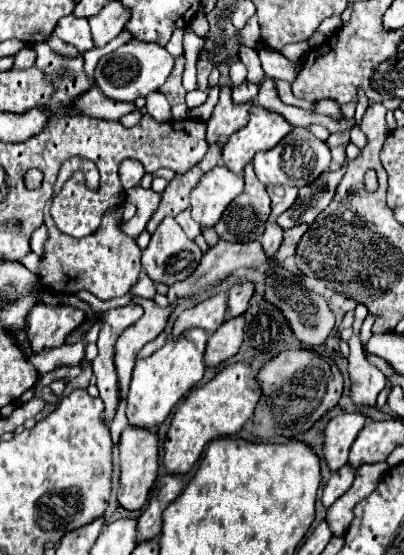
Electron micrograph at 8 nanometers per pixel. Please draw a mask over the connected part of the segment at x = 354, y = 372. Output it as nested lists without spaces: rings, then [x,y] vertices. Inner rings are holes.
[[[365,306],[355,308],[355,322],[353,322],[353,336],[349,340],[349,380],[351,380],[351,400],[355,406],[373,406],[377,394],[385,388],[387,380],[381,370],[377,370],[371,362],[367,362],[361,350],[359,328],[367,316]]]

